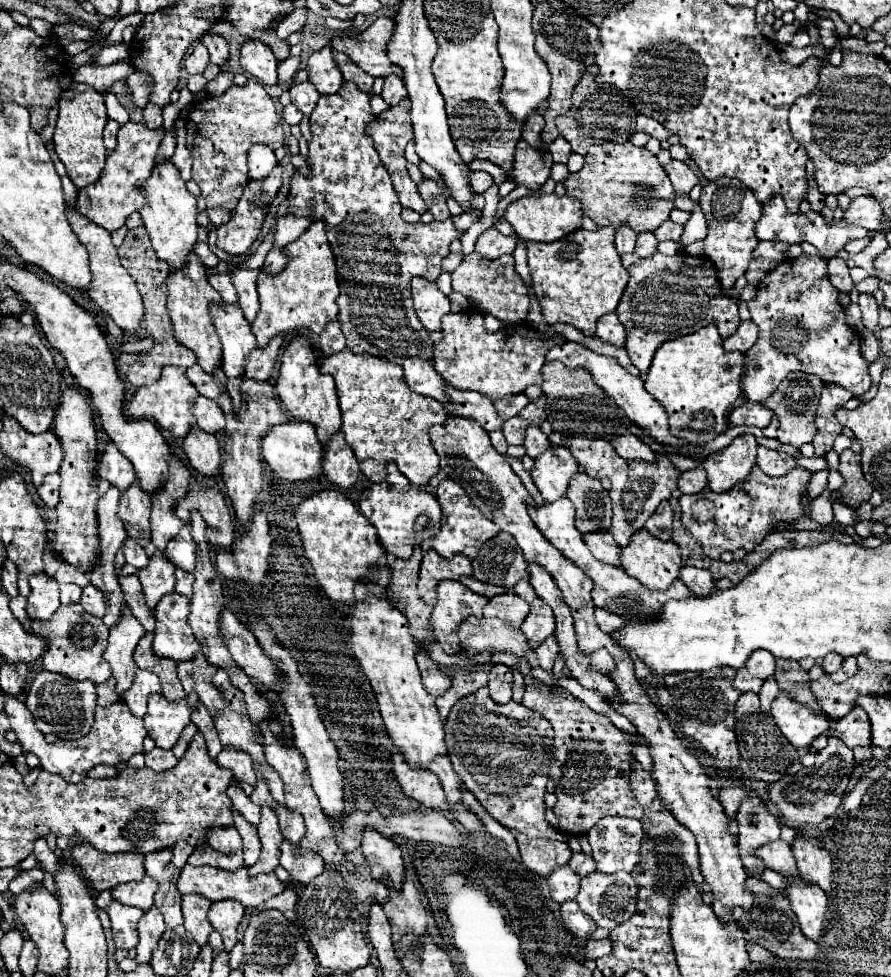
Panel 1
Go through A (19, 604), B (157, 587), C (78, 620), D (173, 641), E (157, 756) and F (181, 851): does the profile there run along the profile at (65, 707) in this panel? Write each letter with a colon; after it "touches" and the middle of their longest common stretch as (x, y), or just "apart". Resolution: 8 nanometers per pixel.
A: apart
B: apart
C: touches (69, 677)
D: apart
E: apart
F: apart

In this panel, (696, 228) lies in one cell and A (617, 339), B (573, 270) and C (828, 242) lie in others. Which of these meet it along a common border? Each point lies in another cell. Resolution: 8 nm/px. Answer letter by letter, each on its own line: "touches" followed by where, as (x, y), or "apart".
A: apart
B: apart
C: apart

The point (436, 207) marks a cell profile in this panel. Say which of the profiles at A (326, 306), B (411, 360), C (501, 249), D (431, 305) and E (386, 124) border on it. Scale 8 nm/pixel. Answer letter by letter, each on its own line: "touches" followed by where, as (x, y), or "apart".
A: apart
B: touches (442, 220)
C: apart
D: apart
E: touches (421, 197)

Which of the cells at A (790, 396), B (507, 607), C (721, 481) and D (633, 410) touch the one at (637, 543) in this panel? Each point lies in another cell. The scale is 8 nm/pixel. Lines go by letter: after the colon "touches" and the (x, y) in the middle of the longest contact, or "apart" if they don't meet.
A: apart
B: apart
C: apart
D: apart

